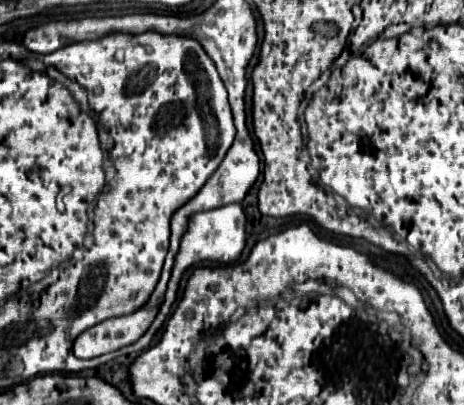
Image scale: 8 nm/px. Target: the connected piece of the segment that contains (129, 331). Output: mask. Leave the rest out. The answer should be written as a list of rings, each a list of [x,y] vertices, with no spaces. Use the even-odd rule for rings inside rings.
[[[172,244],[170,250],[168,250],[168,254],[166,254],[164,268],[162,268],[162,274],[160,274],[160,280],[158,280],[154,292],[150,294],[150,300],[148,300],[138,312],[132,312],[132,314],[120,316],[120,318],[104,320],[104,322],[100,322],[100,324],[96,324],[96,326],[84,330],[84,332],[74,340],[74,354],[76,354],[78,358],[96,358],[96,356],[114,352],[114,350],[118,350],[118,348],[122,348],[122,346],[128,346],[128,344],[136,342],[136,340],[146,332],[146,328],[152,324],[152,320],[154,320],[154,316],[156,316],[156,312],[158,312],[162,300],[164,300],[164,292],[166,292],[166,284],[168,284],[168,280],[170,280],[170,270],[172,270],[176,252],[178,252],[178,250],[176,250],[176,244]]]

